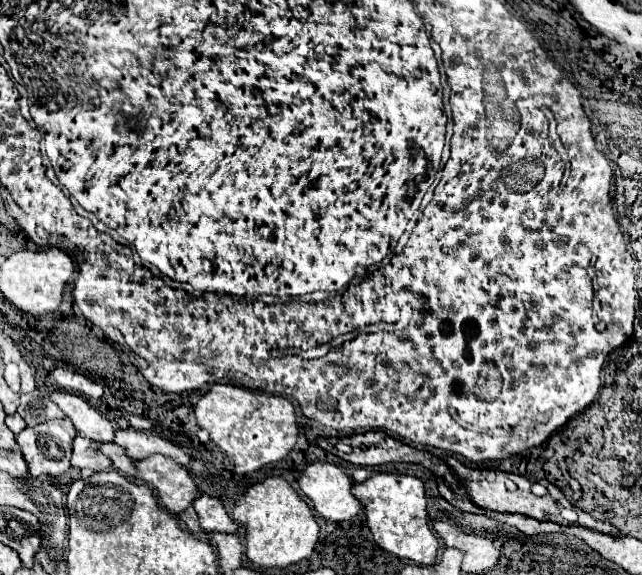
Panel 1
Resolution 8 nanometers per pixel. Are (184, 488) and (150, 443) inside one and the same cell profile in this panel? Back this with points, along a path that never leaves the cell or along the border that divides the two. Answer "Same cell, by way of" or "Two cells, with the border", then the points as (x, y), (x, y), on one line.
Two cells, with the border (134, 460), (150, 457), (151, 455), (161, 454), (165, 457), (173, 458), (177, 463), (179, 463), (179, 465), (186, 466)

